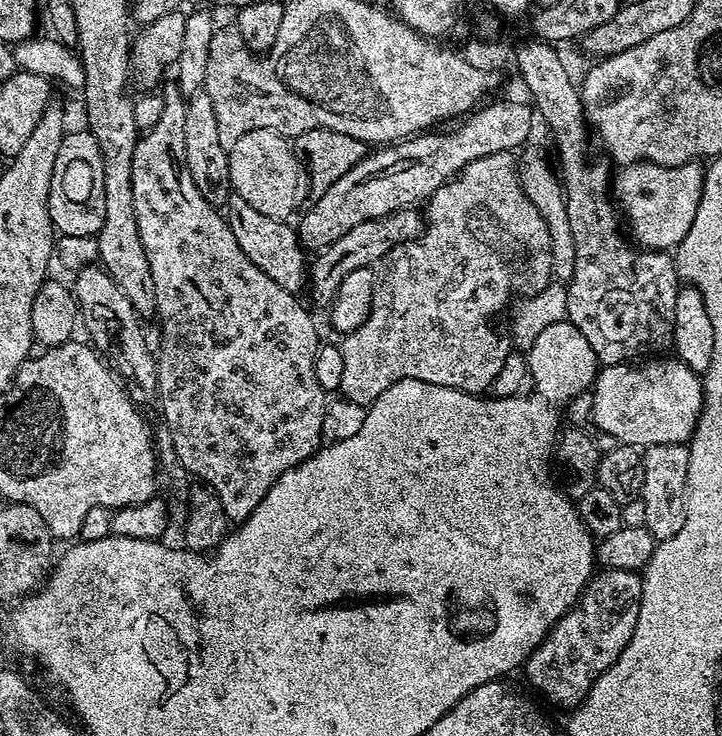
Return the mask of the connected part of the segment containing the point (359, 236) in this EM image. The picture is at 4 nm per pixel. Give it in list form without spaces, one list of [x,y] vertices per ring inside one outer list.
[[[415,207],[403,208],[401,212],[395,212],[389,216],[383,216],[380,220],[367,220],[358,222],[354,230],[346,230],[342,238],[338,238],[333,244],[319,253],[316,261],[311,261],[310,271],[307,273],[306,280],[312,284],[312,296],[318,303],[324,306],[331,305],[334,294],[338,294],[338,286],[342,286],[342,278],[353,270],[362,270],[363,268],[372,268],[379,265],[380,259],[394,246],[405,244],[411,240],[416,240],[423,234],[426,227],[426,220],[423,215],[420,216]]]

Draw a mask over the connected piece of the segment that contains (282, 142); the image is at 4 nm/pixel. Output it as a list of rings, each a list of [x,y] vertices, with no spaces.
[[[250,130],[228,153],[228,179],[231,191],[246,198],[258,214],[266,214],[271,220],[289,219],[288,215],[296,208],[296,199],[302,196],[302,165],[292,145],[285,137],[270,130]]]

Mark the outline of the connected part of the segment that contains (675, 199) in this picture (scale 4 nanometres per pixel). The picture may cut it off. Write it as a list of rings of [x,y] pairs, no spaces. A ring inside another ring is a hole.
[[[639,160],[637,164],[623,165],[619,171],[614,176],[614,196],[627,223],[628,220],[632,223],[631,239],[644,250],[679,248],[682,238],[686,238],[686,230],[694,222],[694,214],[698,214],[705,169],[696,162],[667,168]]]

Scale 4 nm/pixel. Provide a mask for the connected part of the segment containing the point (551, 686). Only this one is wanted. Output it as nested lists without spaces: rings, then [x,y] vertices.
[[[609,568],[597,571],[589,580],[584,593],[576,599],[576,605],[572,611],[554,625],[546,634],[546,638],[530,654],[530,658],[524,664],[523,675],[528,675],[528,680],[549,700],[560,708],[575,710],[580,703],[590,694],[594,682],[626,650],[630,638],[634,634],[634,626],[638,622],[638,610],[642,602],[642,579],[637,573],[626,570],[610,570]]]

